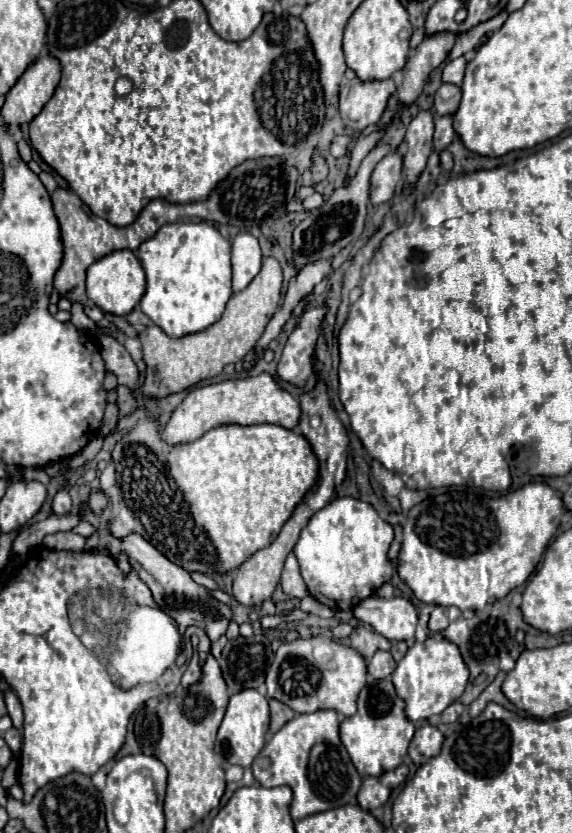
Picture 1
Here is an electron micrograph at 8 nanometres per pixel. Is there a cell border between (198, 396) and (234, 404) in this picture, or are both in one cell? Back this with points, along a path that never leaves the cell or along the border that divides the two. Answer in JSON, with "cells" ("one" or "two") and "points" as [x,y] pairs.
{"cells":"one","points":[[227,409]]}

